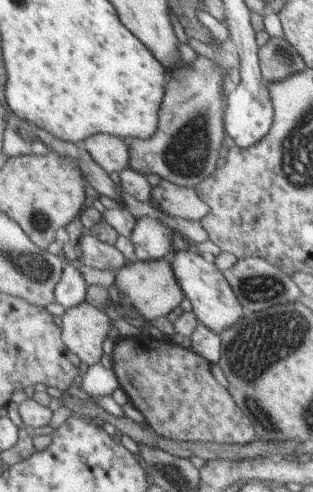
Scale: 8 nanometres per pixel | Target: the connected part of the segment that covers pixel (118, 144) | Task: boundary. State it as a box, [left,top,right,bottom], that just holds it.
[84,134,129,175]

